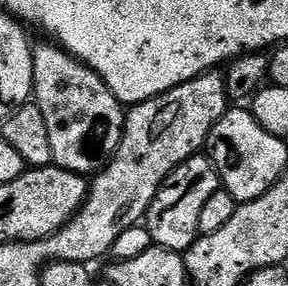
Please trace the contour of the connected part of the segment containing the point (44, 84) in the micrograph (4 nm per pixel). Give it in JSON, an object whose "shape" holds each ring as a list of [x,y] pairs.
{"shape":[[[43,42],[32,47],[32,60],[34,61],[32,93],[36,107],[42,109],[42,117],[46,121],[50,149],[54,152],[53,164],[75,175],[94,177],[111,161],[112,155],[122,141],[126,118],[125,104],[117,101],[114,93],[110,93],[110,89],[102,81],[102,77],[98,77],[98,73],[91,71],[88,66],[69,55],[55,42]]]}

